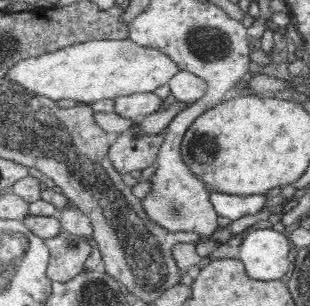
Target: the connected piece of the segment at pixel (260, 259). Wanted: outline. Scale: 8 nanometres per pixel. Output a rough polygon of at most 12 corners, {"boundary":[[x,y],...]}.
{"boundary":[[250,230],[239,260],[255,280],[282,280],[291,240]]}

